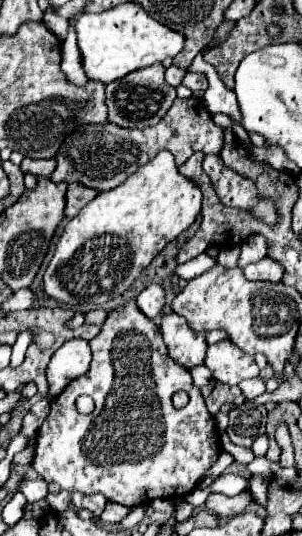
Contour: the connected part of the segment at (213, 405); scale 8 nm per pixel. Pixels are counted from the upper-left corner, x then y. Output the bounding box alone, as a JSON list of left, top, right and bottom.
[200,381,246,415]

